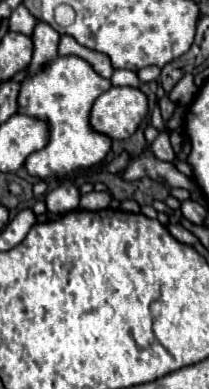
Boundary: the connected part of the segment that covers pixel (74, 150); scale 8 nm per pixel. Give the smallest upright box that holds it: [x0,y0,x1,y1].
[18,29,112,177]

